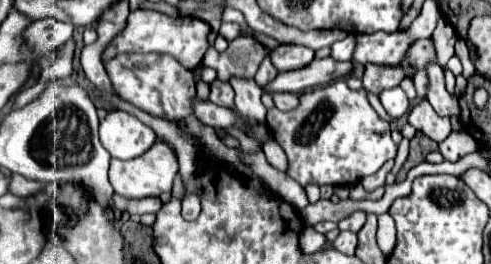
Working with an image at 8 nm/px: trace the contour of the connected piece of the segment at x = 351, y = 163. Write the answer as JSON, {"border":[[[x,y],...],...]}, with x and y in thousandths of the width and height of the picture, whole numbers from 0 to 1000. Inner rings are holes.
{"border":[[[705,303],[615,348],[611,394],[591,424],[550,409],[542,470],[587,591],[582,659],[615,712],[627,697],[713,705],[770,652],[786,606],[807,591],[807,545],[794,523],[790,462],[754,402],[745,348],[717,348]]]}

